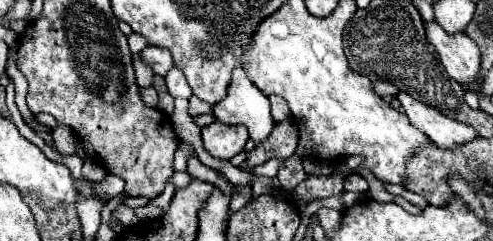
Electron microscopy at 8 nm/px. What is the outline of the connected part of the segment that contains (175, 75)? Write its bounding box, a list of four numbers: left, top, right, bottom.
[166,68,192,100]

